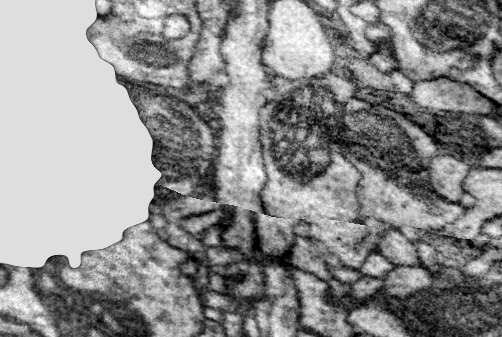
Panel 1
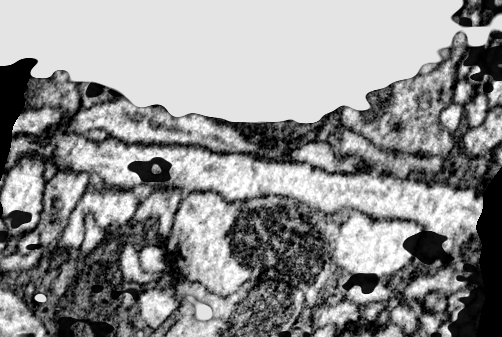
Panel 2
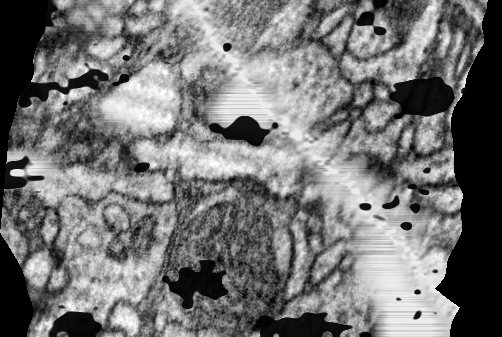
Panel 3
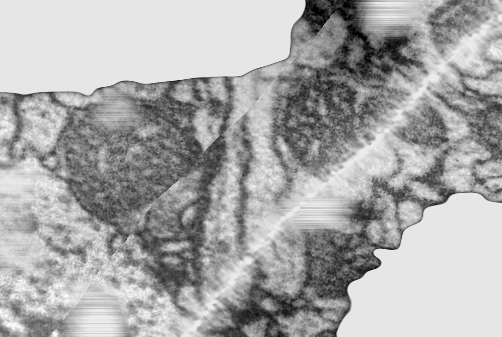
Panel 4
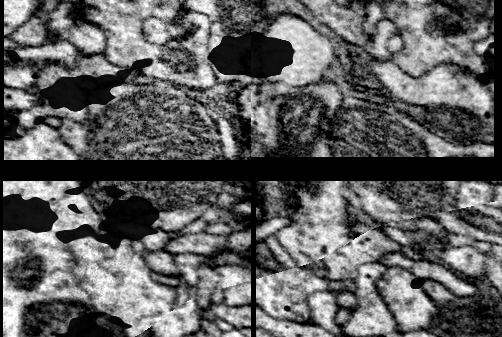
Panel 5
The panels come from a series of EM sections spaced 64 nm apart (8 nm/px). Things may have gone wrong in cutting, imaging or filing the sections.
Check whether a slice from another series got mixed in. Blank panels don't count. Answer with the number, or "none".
none

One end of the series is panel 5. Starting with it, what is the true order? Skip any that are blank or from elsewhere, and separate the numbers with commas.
5, 3, 1, 2, 4

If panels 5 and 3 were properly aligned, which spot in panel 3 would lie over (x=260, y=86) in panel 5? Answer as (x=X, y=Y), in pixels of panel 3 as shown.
(x=184, y=138)

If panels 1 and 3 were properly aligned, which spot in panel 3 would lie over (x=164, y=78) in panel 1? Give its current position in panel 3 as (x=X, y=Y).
(x=163, y=235)

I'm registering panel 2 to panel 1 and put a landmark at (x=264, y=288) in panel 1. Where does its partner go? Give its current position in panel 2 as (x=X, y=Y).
(x=136, y=148)

